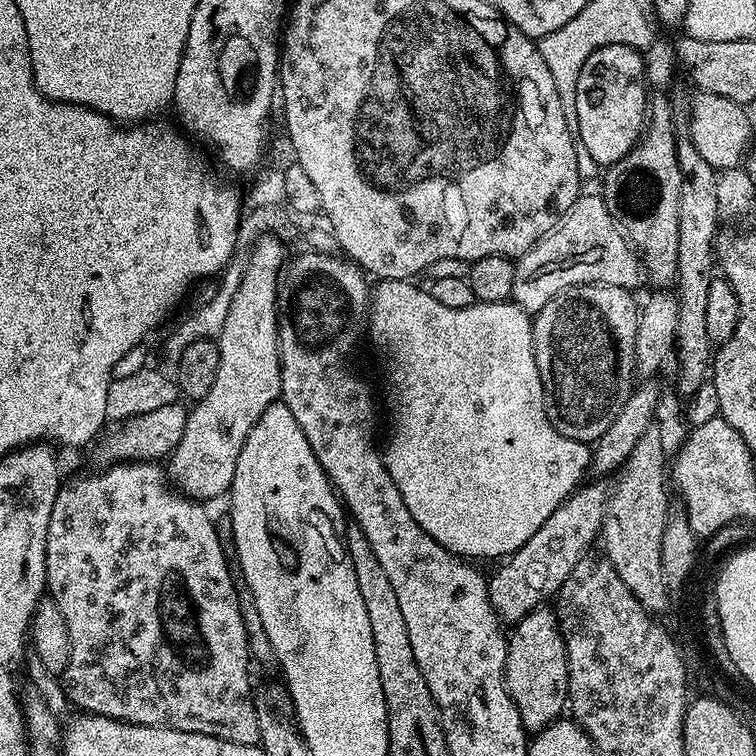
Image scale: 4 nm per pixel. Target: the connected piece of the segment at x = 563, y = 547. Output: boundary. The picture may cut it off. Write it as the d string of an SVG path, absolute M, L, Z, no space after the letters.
M585 483L577 488L572 495L567 496L554 510L554 514L550 514L550 518L546 518L546 522L542 522L539 530L516 552L507 557L501 563L504 565L493 576L489 575L487 577L490 602L505 625L516 625L519 620L526 618L526 614L530 614L545 602L551 601L566 582L566 578L574 570L574 566L578 566L578 562L583 556L589 555L589 552L593 549L591 548L592 543L597 543L600 527L604 524L604 511L608 505L610 492L607 487L604 489L600 485L603 483L592 483L596 484Z

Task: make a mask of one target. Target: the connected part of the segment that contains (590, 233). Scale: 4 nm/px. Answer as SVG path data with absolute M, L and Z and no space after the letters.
M582 194L560 219L560 227L547 232L515 261L510 300L525 312L535 314L550 302L550 298L576 284L609 284L636 290L640 280L642 284L642 265L637 253L613 220L603 195Z

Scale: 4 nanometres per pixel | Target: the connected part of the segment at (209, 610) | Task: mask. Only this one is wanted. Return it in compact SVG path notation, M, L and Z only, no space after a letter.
M156 462L113 464L103 470L96 470L93 476L80 476L77 480L70 481L69 484L67 481L61 487L58 498L54 498L54 510L50 510L50 526L46 530L46 574L48 575L46 592L58 606L58 610L62 610L62 618L66 618L66 630L70 634L70 662L62 674L64 692L68 695L69 702L76 707L76 710L84 714L123 720L125 724L145 724L155 728L173 728L183 732L197 732L226 742L256 746L260 742L260 731L258 730L258 714L256 713L257 701L255 699L252 700L252 680L248 677L248 632L244 629L244 616L240 613L240 596L236 593L236 584L232 581L232 572L228 569L228 560L224 557L224 548L220 545L220 536L216 533L216 528L212 525L212 520L208 517L208 512L204 508L207 507L203 503L189 500L187 496L177 491L170 483L165 469Z

